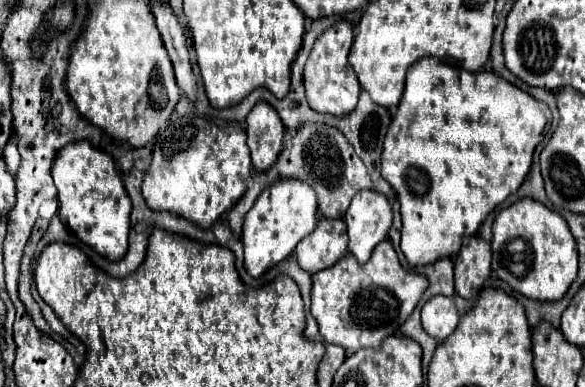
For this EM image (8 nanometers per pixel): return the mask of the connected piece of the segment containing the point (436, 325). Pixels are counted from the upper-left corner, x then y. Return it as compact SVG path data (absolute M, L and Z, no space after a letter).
M443 295L429 299L421 311L421 323L425 333L435 337L437 341L447 339L459 323L459 313L455 309L453 299Z

